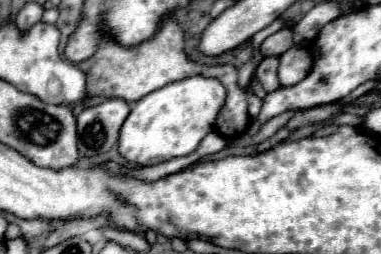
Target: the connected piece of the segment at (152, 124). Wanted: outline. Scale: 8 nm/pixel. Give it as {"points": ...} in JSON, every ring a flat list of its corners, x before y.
{"points":[[197,75,177,83,169,83,135,103,123,123,119,153,133,165,157,165,173,157,189,155,213,129,221,103,225,103,225,87,219,79,207,79]]}

